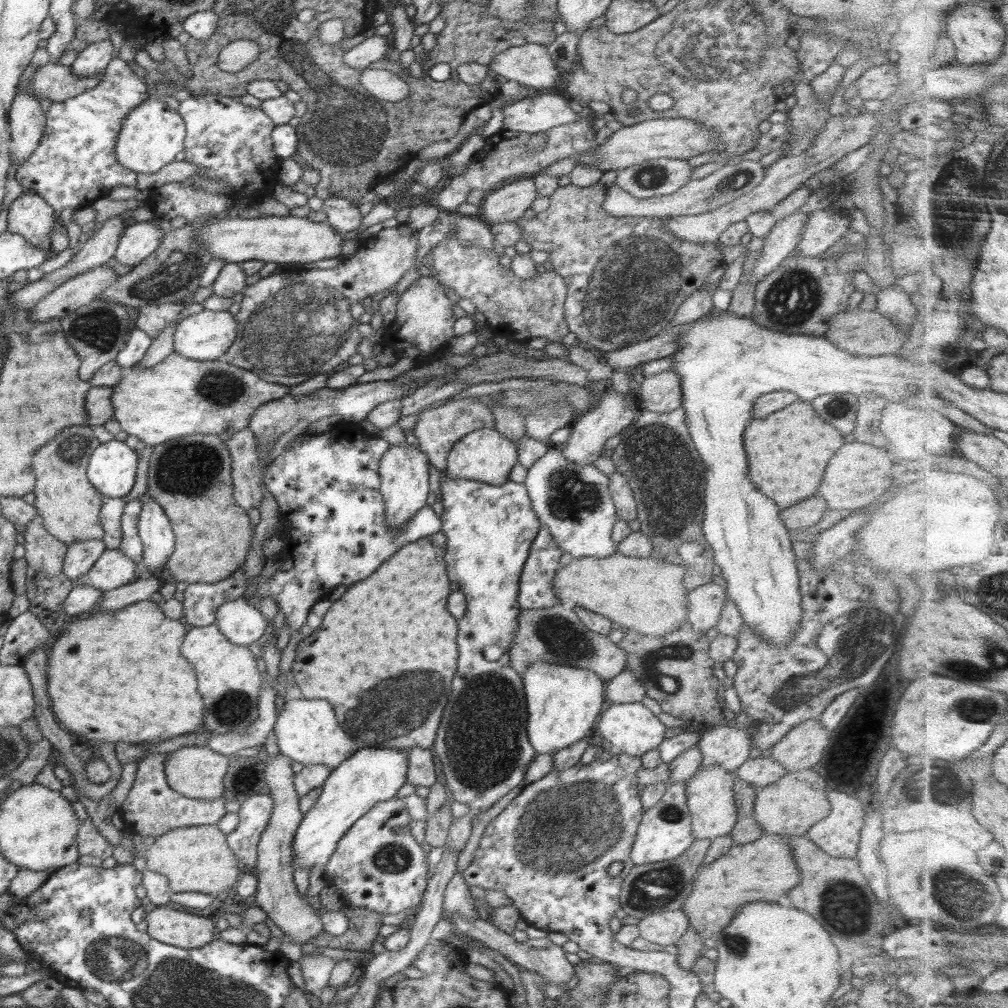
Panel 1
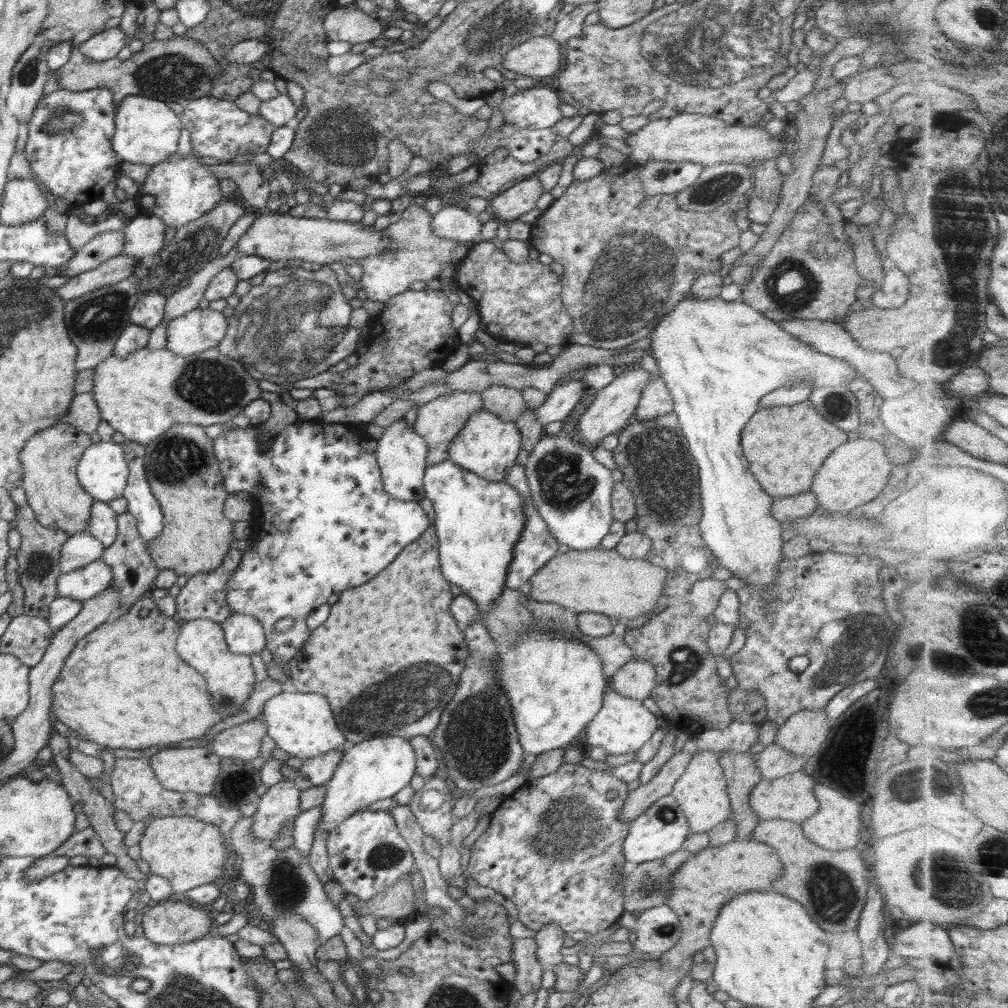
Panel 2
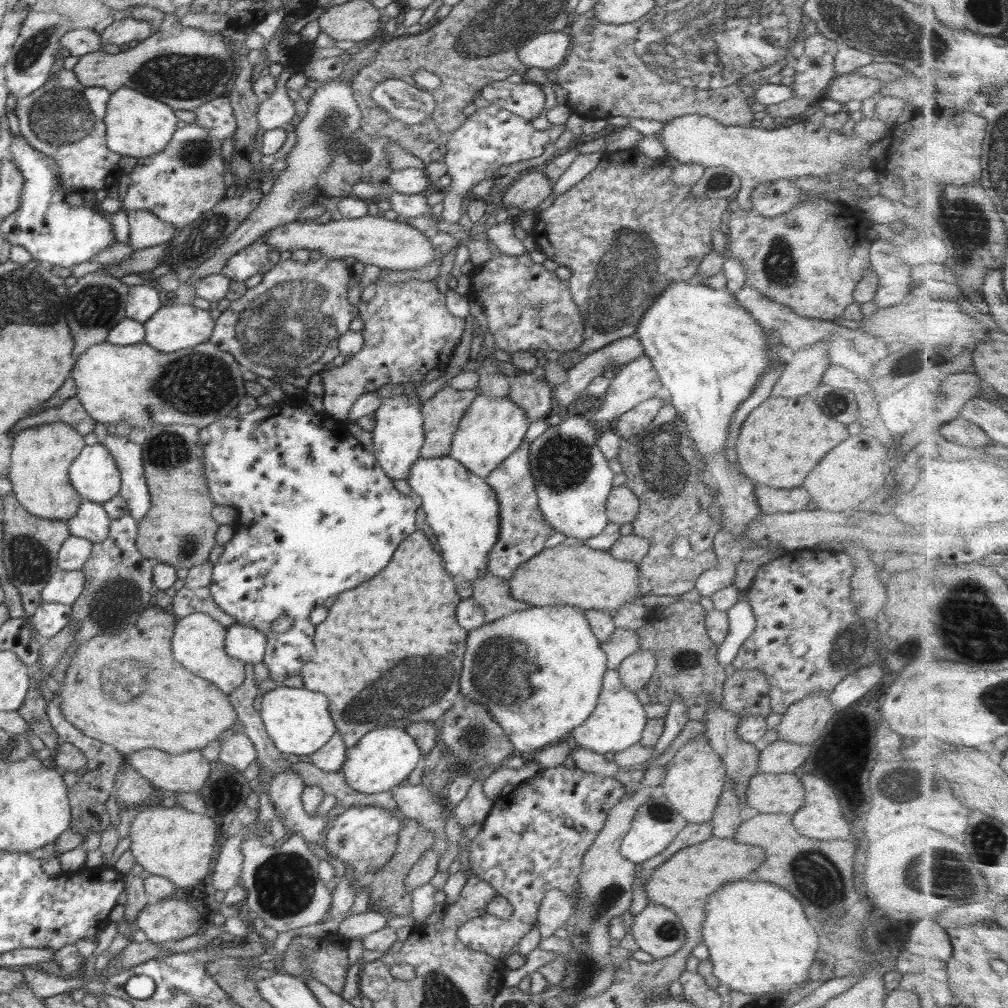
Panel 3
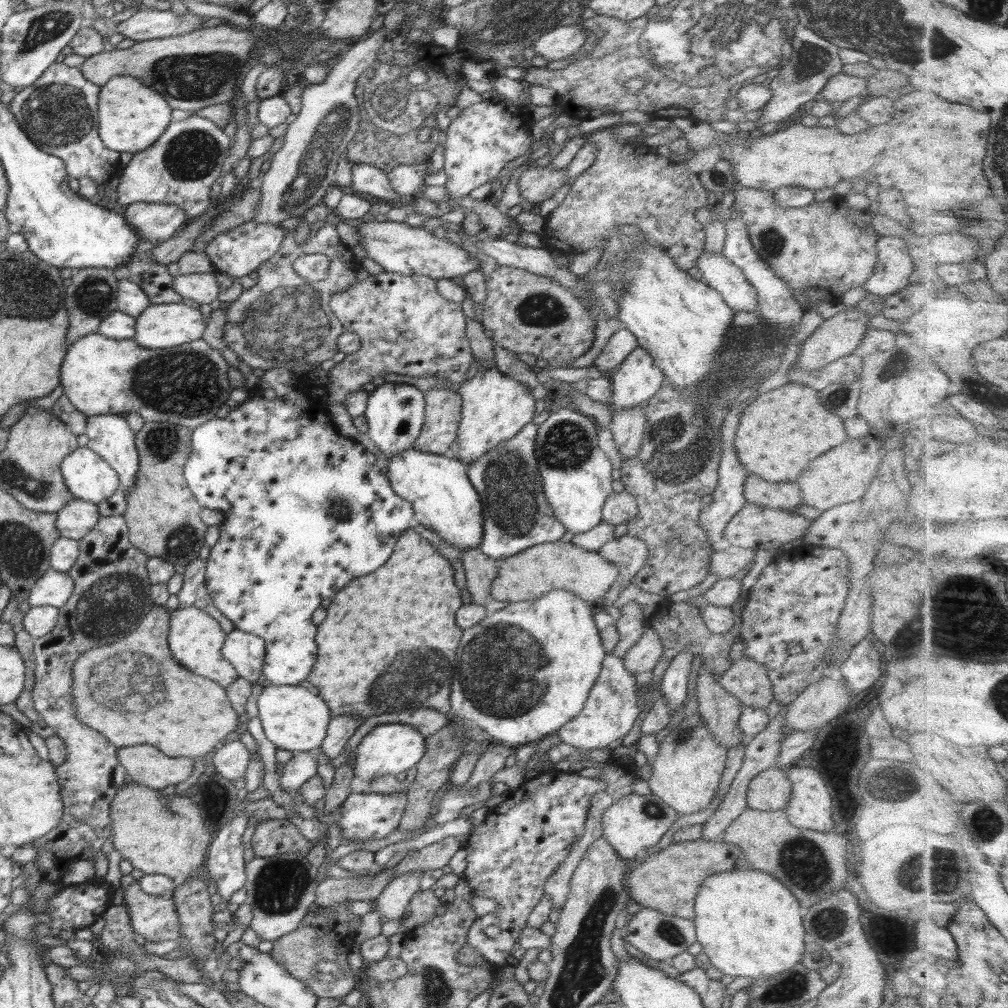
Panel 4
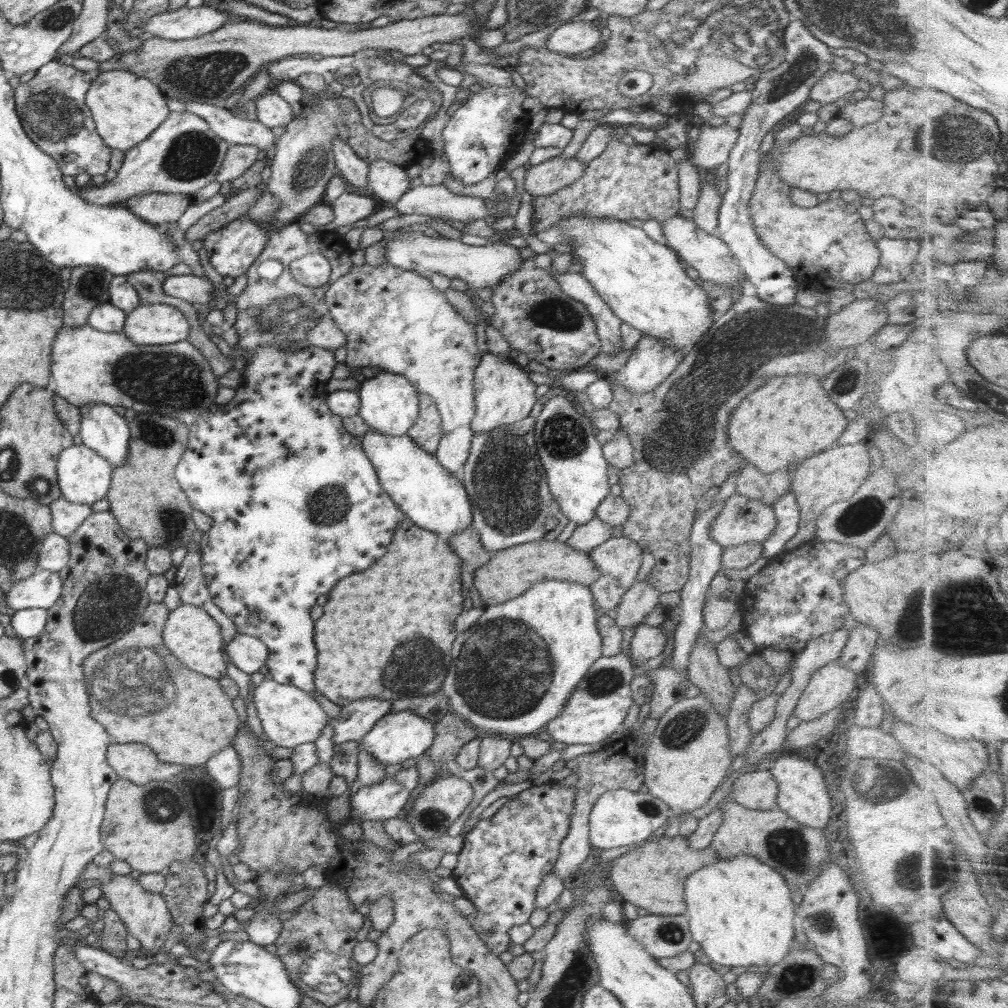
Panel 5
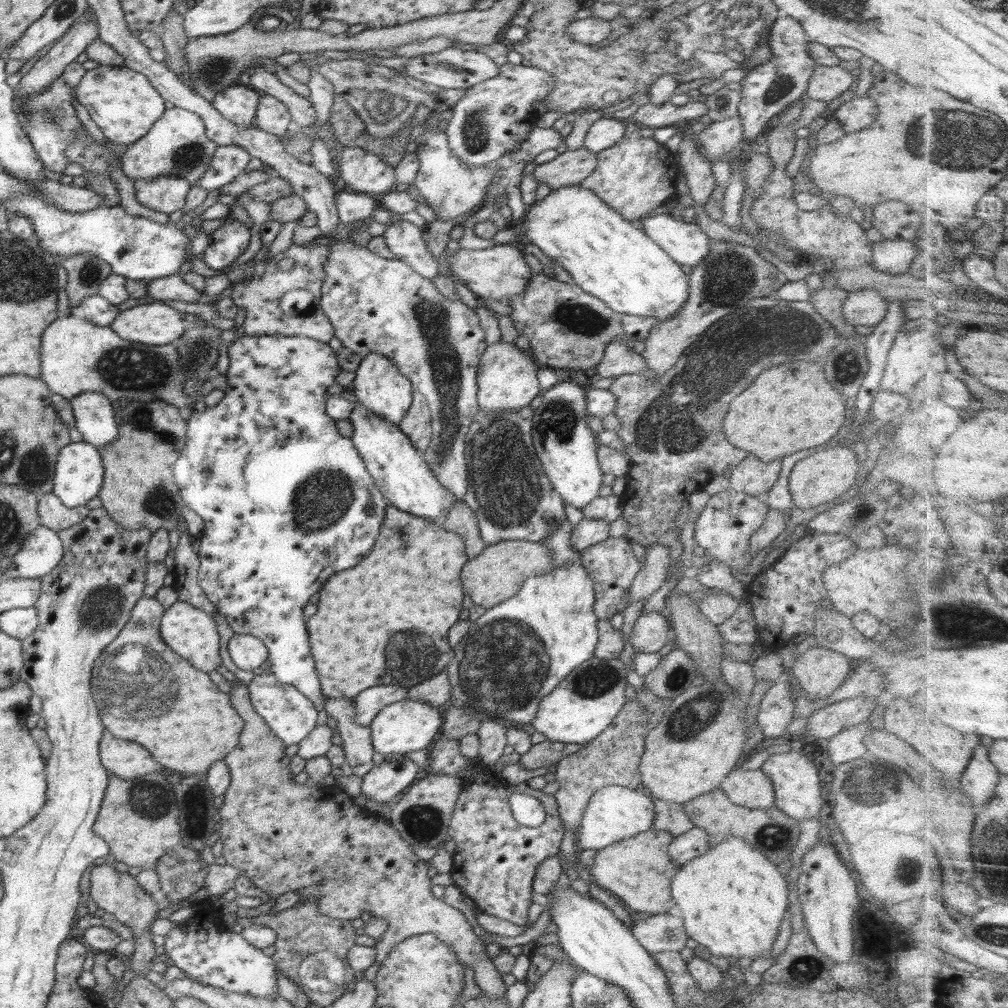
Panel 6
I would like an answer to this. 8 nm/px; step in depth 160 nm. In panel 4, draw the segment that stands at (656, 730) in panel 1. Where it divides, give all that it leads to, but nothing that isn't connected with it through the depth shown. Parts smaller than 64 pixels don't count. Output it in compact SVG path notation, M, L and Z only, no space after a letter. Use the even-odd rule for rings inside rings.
M607 653L604 657L602 666L580 714L556 731L555 734L560 737L562 743L570 744L581 750L605 748L618 738L624 738L634 726L641 712L638 707L635 676L626 668L623 657L617 657L611 653Z

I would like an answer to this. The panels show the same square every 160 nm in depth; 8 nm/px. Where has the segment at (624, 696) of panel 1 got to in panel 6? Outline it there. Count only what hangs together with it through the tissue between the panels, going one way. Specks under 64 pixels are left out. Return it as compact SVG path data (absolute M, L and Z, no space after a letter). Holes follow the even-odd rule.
M659 612L642 614L634 624L630 644L637 652L658 652L670 639L670 623Z

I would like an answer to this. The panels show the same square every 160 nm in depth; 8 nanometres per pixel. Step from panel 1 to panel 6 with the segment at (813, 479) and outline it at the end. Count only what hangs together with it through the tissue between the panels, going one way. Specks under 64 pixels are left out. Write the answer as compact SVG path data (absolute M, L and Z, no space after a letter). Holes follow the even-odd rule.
M790 361L762 370L760 378L756 378L750 388L746 388L740 396L732 400L723 422L723 431L736 448L757 456L762 462L772 462L775 458L784 458L798 450L814 448L828 442L830 438L836 436L838 428L844 424L844 416L846 416L844 398L838 390L834 390L826 382L821 363Z

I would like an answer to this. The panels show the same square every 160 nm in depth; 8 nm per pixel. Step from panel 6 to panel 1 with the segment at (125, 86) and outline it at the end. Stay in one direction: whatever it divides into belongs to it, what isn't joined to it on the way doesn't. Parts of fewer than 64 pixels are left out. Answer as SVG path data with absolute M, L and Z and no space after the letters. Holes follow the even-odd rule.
M146 99L128 111L117 138L115 154L124 168L135 173L150 174L174 161L176 154L183 151L185 139L185 122L178 112L168 107L163 99Z

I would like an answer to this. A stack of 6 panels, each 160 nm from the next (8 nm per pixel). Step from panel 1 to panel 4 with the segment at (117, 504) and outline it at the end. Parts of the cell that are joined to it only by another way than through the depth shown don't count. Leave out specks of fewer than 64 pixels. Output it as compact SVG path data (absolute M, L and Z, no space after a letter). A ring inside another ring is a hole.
M76 498L68 502L57 514L56 528L58 528L61 537L78 542L96 526L96 522L100 520L101 516L98 506Z

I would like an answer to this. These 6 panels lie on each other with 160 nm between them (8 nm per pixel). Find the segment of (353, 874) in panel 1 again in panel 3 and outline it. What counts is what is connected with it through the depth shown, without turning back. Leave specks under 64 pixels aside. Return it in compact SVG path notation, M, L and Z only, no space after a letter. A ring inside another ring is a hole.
M350 805L347 809L336 817L332 826L327 830L327 837L325 838L326 847L322 850L323 853L330 854L330 856L340 859L346 864L352 866L355 873L369 872L365 875L364 881L369 880L373 873L370 870L381 869L396 852L397 842L399 837L399 830L401 829L401 822L398 817L395 817L389 810L384 807L377 806L354 806Z

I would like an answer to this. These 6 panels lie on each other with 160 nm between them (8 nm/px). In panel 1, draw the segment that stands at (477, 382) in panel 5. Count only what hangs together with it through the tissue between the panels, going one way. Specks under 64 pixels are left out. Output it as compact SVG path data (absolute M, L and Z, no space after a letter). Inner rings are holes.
M484 427L465 434L448 451L447 468L444 472L448 478L472 479L476 482L486 482L492 486L501 486L510 481L510 470L518 460L517 446L508 440L495 427Z

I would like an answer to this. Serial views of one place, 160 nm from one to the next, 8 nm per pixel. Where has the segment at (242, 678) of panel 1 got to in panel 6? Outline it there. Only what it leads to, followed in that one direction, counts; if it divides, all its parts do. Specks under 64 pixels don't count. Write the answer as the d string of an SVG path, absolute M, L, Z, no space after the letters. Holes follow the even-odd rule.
M176 601L174 604L165 610L164 616L160 622L160 632L162 640L182 658L191 662L198 670L209 673L216 671L218 666L222 665L219 650L219 635L217 624L213 618L195 608L189 602Z

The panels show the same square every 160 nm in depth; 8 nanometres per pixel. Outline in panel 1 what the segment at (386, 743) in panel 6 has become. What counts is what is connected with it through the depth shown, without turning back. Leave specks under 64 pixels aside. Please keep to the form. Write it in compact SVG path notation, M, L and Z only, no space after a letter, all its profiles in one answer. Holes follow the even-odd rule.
M359 747L356 754L346 758L331 770L321 786L316 804L304 813L293 840L293 870L324 871L337 842L346 831L379 802L395 798L407 782L408 750L388 747Z

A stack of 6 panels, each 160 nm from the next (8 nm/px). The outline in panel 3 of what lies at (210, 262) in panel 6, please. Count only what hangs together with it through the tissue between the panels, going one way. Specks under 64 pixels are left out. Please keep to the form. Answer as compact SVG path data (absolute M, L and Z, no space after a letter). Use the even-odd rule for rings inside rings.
M260 237L230 255L221 274L232 281L245 283L256 274L264 275L278 261L280 253Z

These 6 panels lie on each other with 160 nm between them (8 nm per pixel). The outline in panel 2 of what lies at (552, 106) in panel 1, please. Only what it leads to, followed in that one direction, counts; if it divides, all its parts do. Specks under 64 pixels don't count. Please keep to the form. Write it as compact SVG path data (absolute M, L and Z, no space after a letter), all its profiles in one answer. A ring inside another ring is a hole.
M535 87L504 96L499 107L504 122L523 129L545 129L562 120L556 89Z

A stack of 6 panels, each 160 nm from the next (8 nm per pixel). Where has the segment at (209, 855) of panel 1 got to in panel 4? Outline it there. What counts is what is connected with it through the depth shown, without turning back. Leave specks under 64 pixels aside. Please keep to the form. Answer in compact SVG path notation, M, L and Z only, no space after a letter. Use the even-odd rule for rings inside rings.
M128 781L116 791L109 807L112 844L122 858L132 863L133 868L142 870L146 875L162 874L180 881L190 877L190 872L197 871L205 862L212 836L201 817L202 812L192 804L190 798L184 798L180 794L162 795L160 790Z

